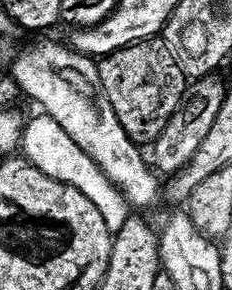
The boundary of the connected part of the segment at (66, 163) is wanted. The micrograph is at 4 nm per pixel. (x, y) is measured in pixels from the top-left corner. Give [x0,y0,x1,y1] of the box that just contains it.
[20,113,129,231]

